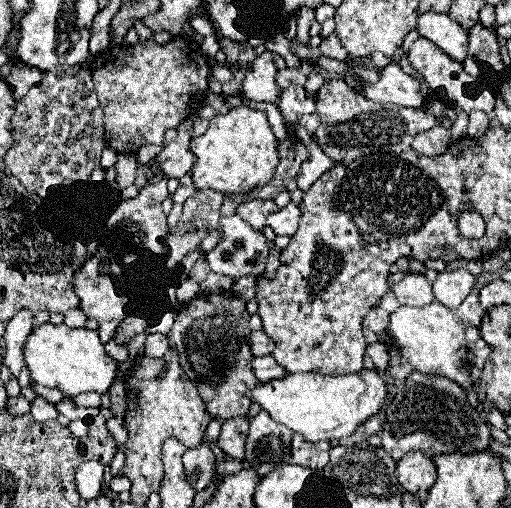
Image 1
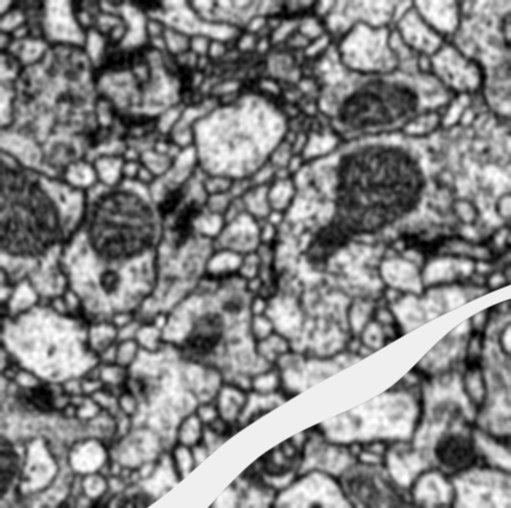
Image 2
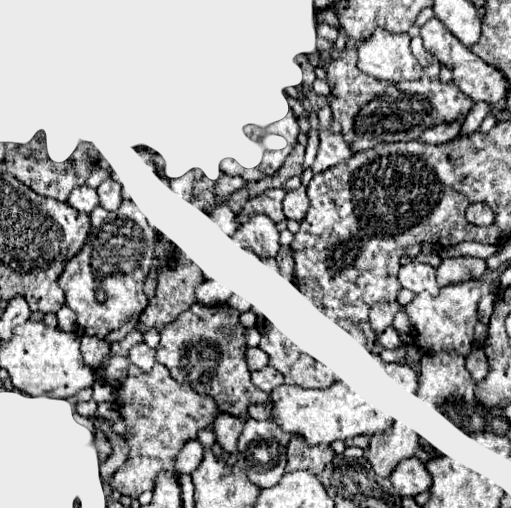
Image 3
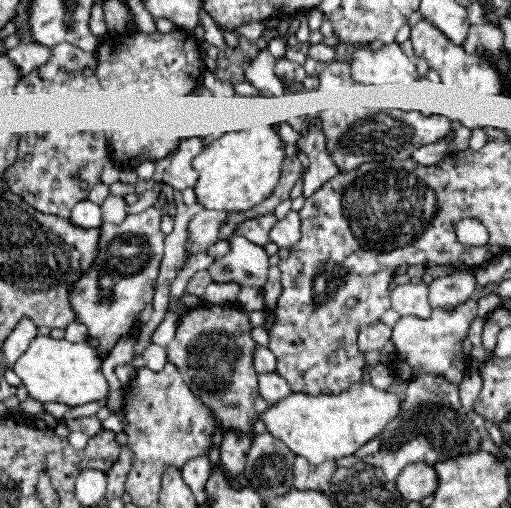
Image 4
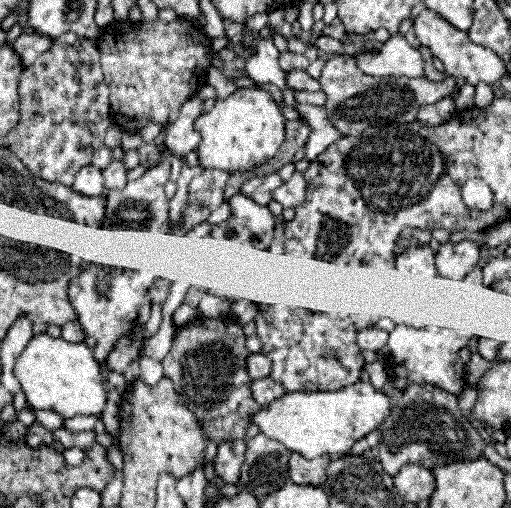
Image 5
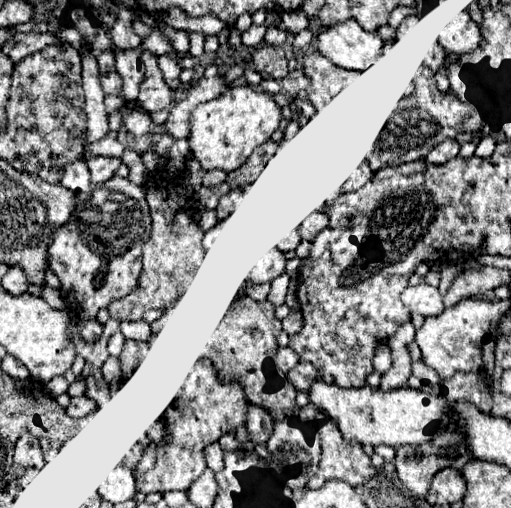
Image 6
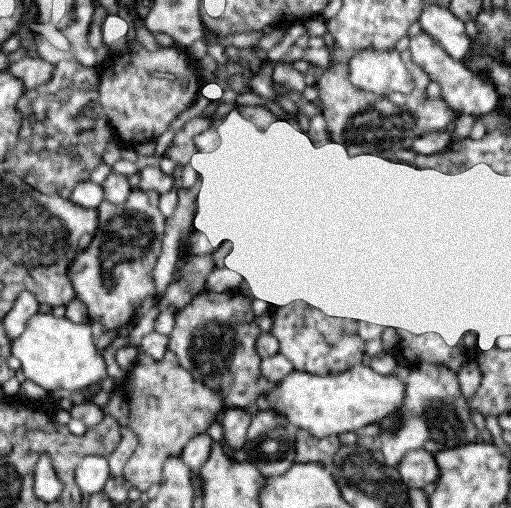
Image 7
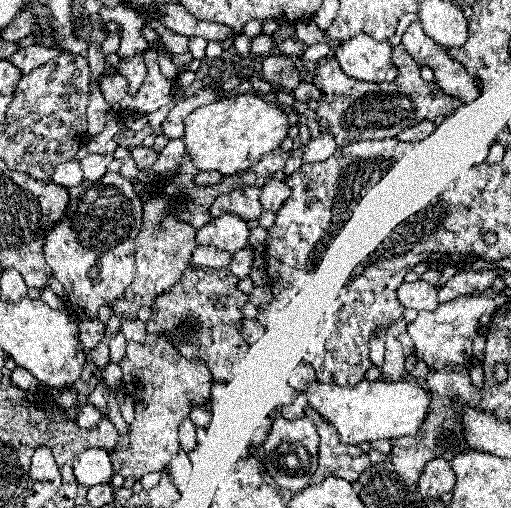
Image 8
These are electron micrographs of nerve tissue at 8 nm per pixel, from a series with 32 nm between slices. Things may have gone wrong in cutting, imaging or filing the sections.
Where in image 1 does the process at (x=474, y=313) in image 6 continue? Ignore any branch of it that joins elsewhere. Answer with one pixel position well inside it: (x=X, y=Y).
(x=431, y=340)

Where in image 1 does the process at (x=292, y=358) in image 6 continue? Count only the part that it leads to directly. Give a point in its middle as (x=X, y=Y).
(x=262, y=344)

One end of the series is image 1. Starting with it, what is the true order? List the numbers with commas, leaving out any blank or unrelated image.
1, 5, 4, 7, 3, 2, 8, 6

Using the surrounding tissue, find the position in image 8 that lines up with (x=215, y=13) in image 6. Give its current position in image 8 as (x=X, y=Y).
(x=219, y=17)

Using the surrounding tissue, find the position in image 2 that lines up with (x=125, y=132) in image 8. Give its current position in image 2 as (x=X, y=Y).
(x=136, y=133)

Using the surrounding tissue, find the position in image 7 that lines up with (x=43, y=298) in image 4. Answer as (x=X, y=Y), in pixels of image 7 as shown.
(x=44, y=276)

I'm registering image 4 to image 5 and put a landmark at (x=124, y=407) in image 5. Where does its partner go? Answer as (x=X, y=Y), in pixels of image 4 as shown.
(x=129, y=395)

